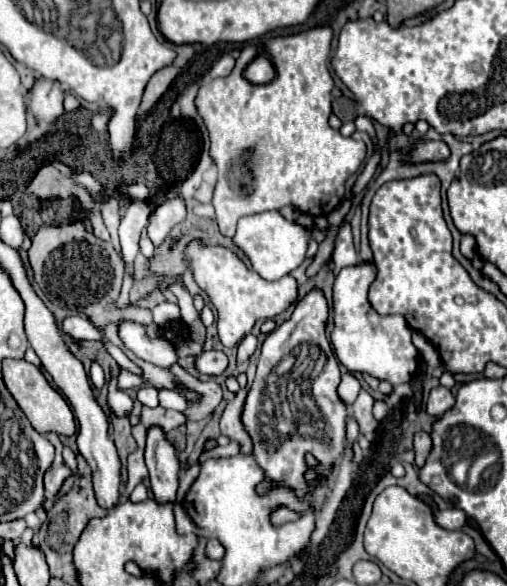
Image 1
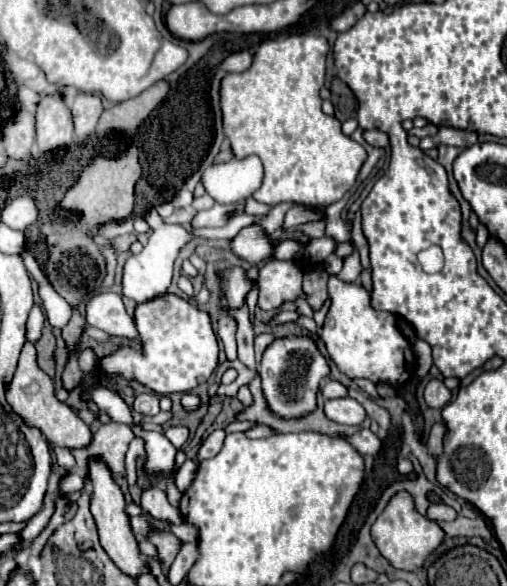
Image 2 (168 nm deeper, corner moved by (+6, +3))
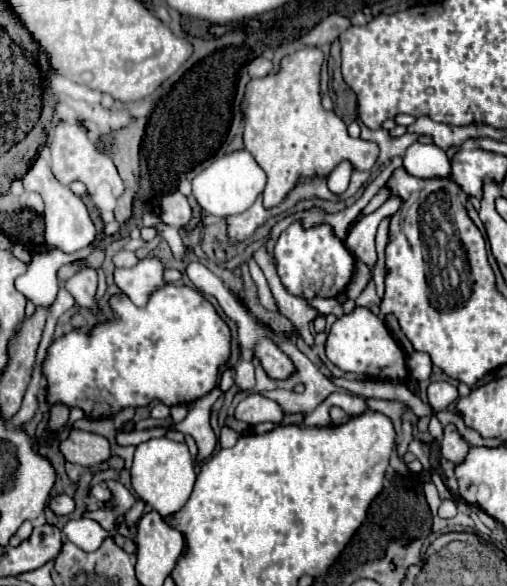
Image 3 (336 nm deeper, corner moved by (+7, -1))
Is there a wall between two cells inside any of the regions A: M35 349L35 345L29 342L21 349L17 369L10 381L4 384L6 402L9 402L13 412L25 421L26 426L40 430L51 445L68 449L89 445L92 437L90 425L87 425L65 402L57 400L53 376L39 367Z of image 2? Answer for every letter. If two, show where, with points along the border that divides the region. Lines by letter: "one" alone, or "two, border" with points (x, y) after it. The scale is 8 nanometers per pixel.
A: one

